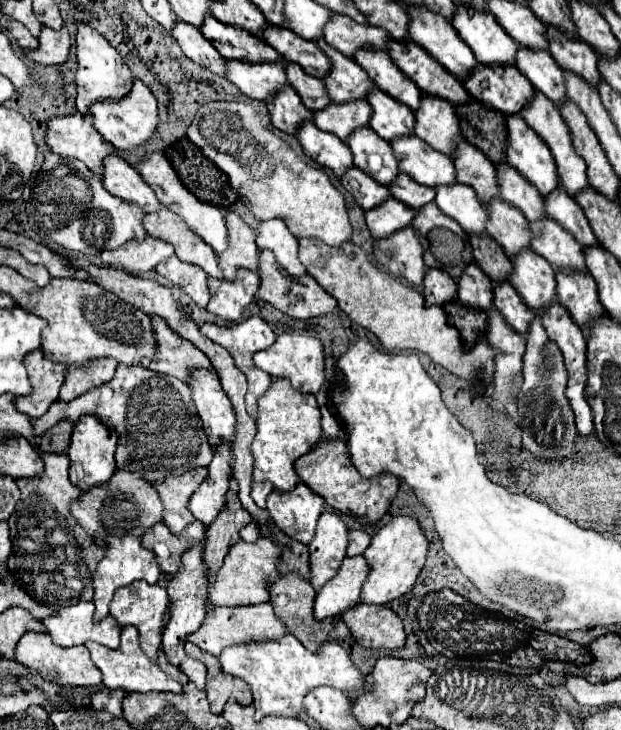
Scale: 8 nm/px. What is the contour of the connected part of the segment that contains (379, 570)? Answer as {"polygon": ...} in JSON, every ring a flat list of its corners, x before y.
{"polygon":[[397,516,393,518,389,524,385,524,371,540,367,552,363,552,365,560,369,562,369,580,363,584,361,590,361,602,363,604,387,604,403,594,407,594,423,564,425,564,425,556,427,556,427,538,423,534,423,530,419,528,417,520,411,516]]}

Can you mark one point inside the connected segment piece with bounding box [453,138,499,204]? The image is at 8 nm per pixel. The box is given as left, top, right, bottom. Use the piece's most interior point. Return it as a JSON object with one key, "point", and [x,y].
{"point":[472,168]}

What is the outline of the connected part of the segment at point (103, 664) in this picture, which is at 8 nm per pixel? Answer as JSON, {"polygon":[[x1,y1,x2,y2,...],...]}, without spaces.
{"polygon":[[131,626,121,630,121,646,117,650,103,648,101,644,85,644,91,652,93,664,103,674,103,684,107,688,123,688,125,692,181,692,181,684,165,674,153,660,149,660,139,648,139,632]]}

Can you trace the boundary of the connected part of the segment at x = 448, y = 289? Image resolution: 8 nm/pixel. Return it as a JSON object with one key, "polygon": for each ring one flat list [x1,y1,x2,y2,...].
{"polygon":[[427,268,427,276,423,278,423,294,425,294,425,304,427,306,441,306,457,294,457,284,447,276,447,272,437,270,437,268]]}

